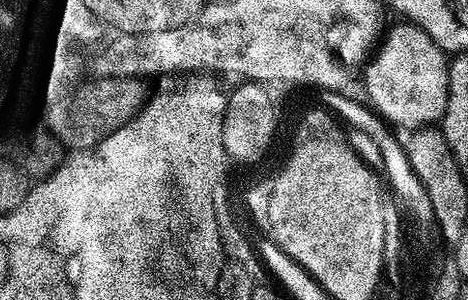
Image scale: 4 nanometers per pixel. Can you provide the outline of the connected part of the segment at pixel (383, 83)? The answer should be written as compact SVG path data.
M412 24L401 25L405 26L397 26L393 31L388 31L375 57L364 69L363 78L365 76L365 90L370 98L368 101L375 107L377 114L390 123L398 122L401 126L412 127L413 114L434 114L434 116L444 114L449 91L450 59L445 51L439 48L439 44L435 44L435 40L427 36L427 32Z

